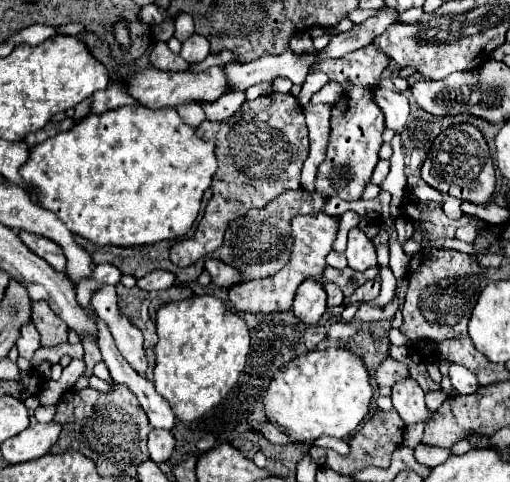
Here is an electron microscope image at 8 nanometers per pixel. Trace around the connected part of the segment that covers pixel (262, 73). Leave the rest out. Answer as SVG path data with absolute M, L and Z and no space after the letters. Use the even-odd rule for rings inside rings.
M286 51L282 55L266 55L258 61L250 63L228 63L224 65L226 77L230 79L230 87L234 91L246 91L250 85L272 81L276 77L286 77L296 85L302 85L310 67L320 61L318 53L304 53L296 55Z

